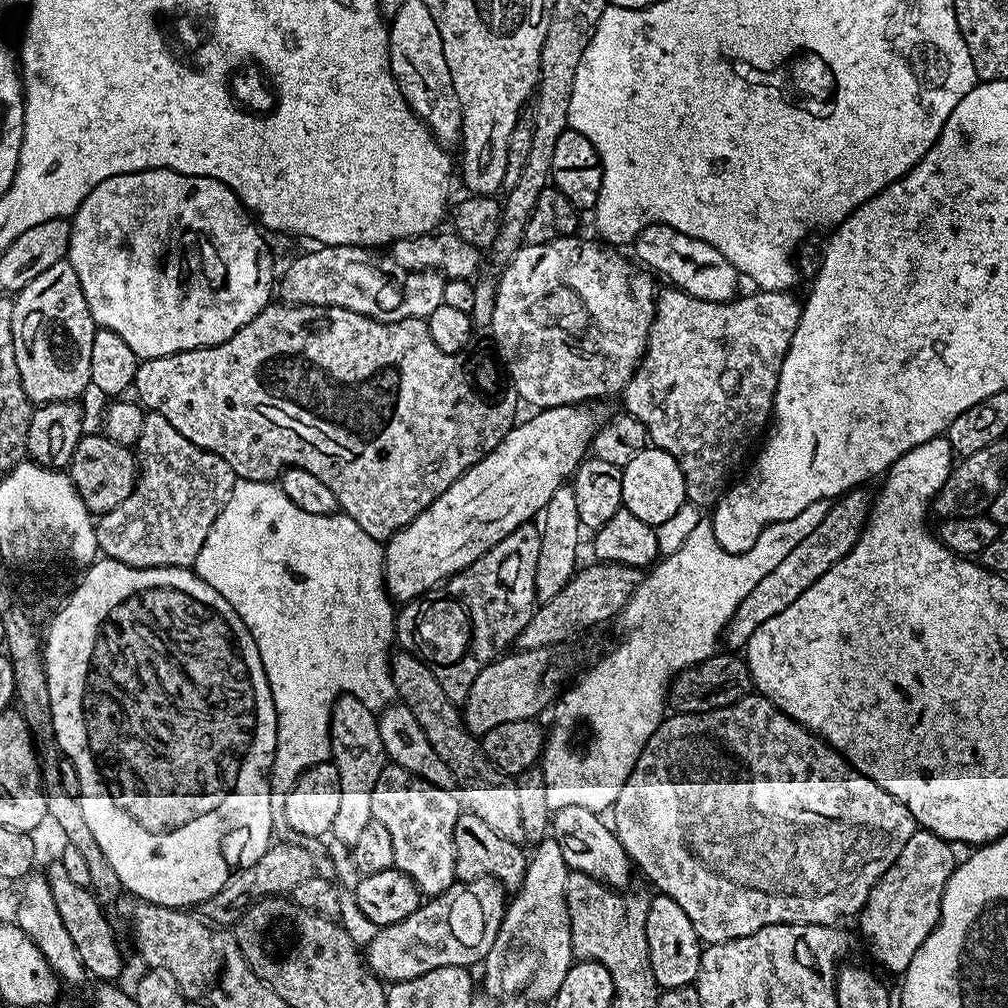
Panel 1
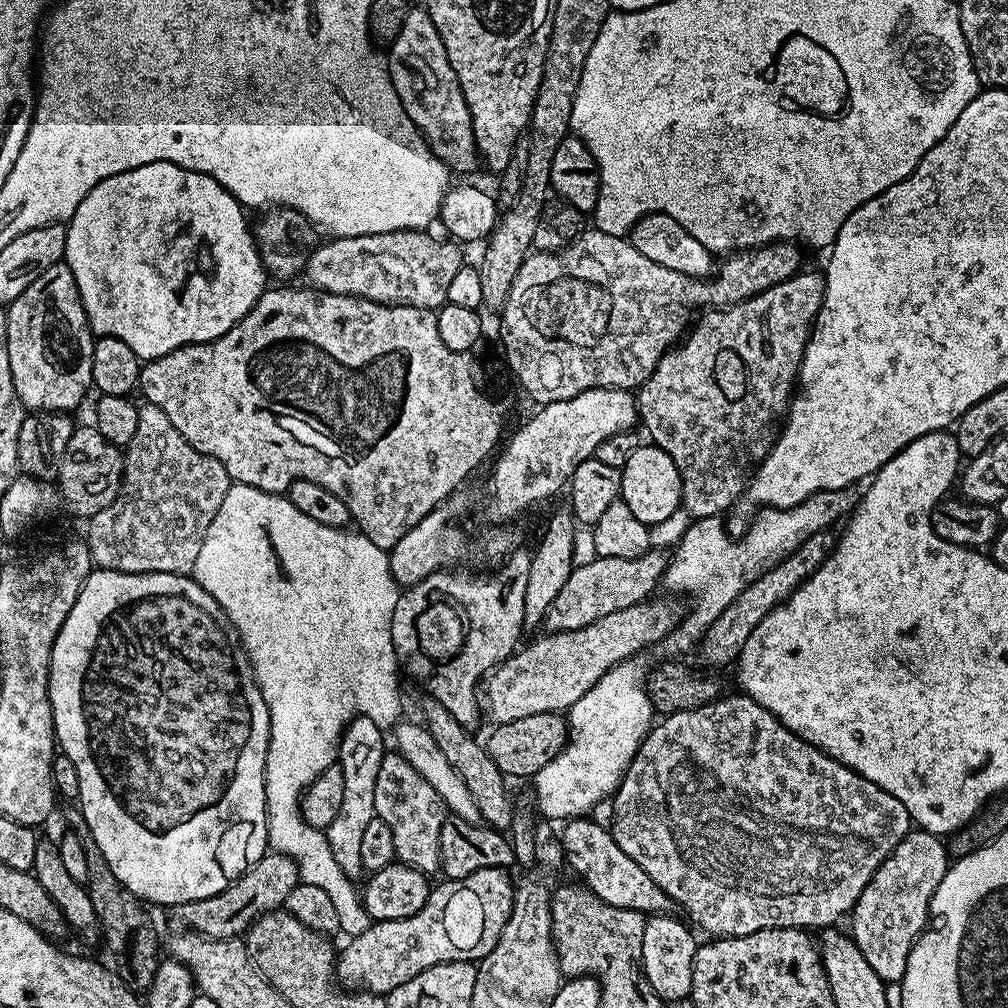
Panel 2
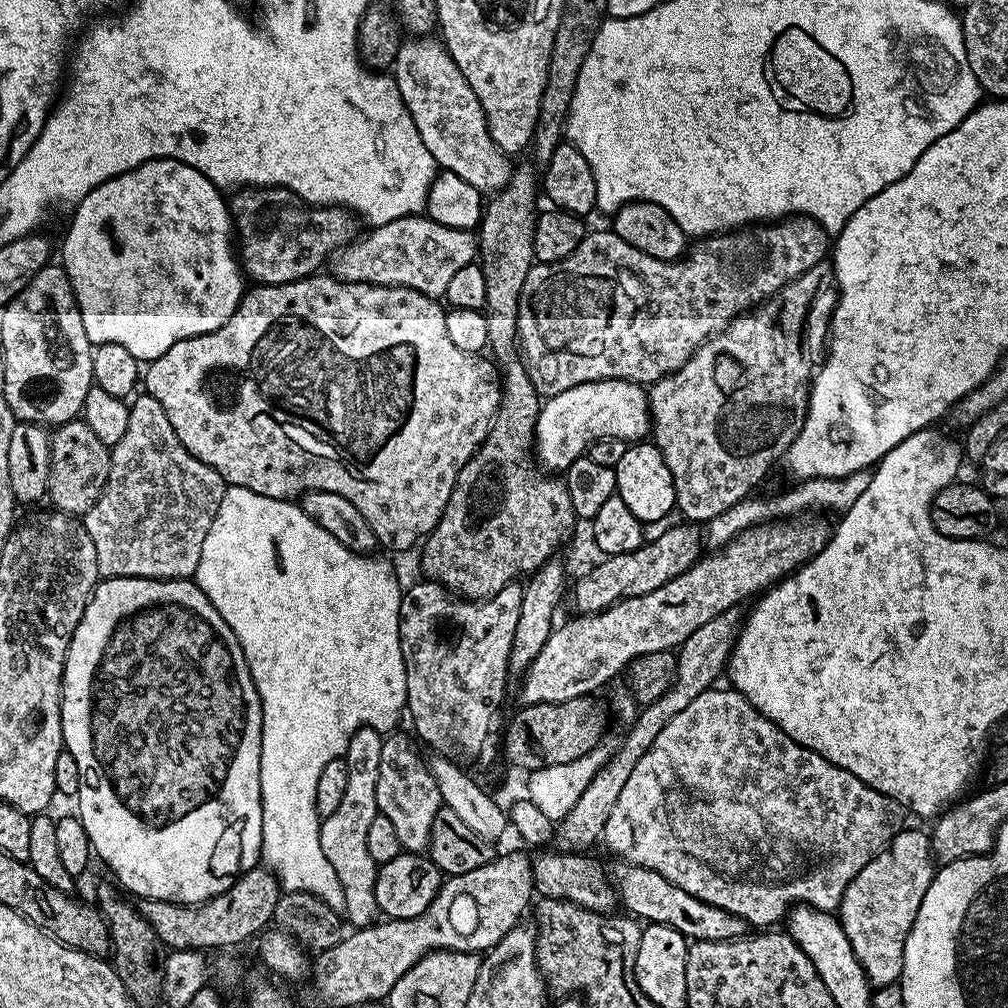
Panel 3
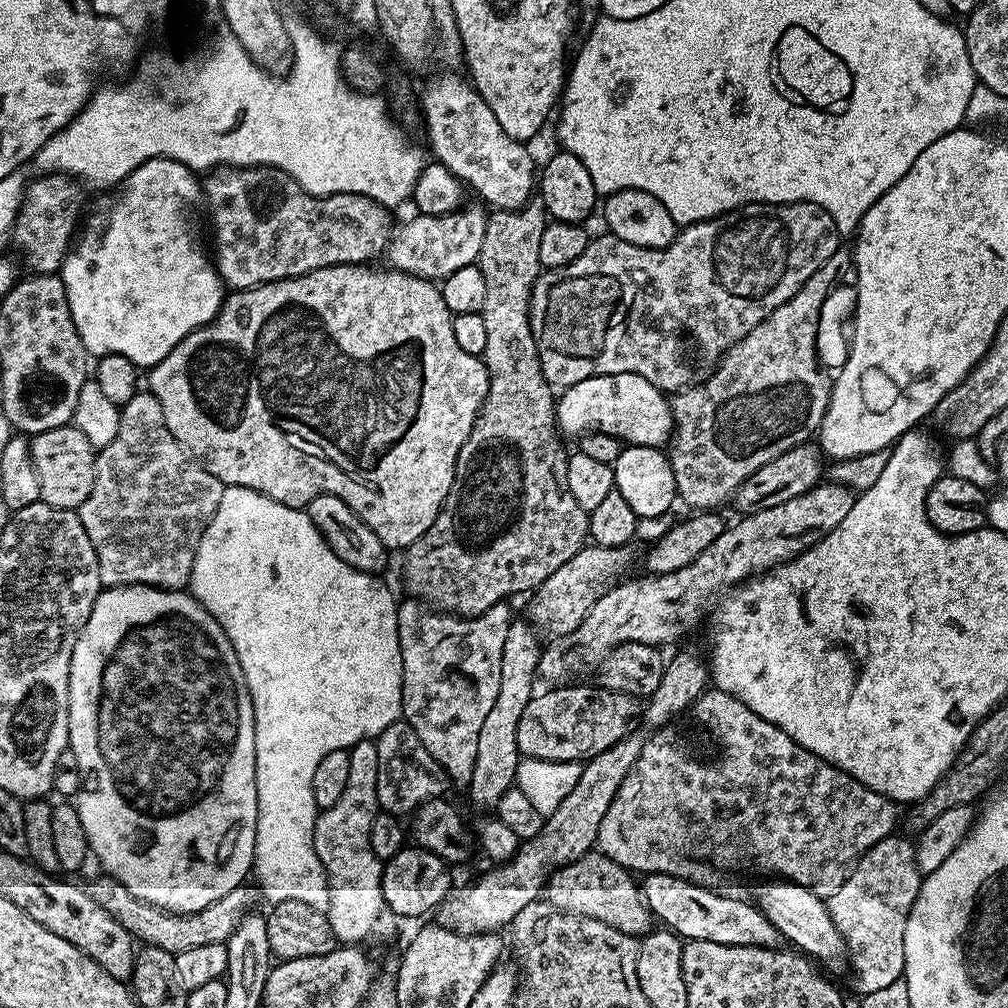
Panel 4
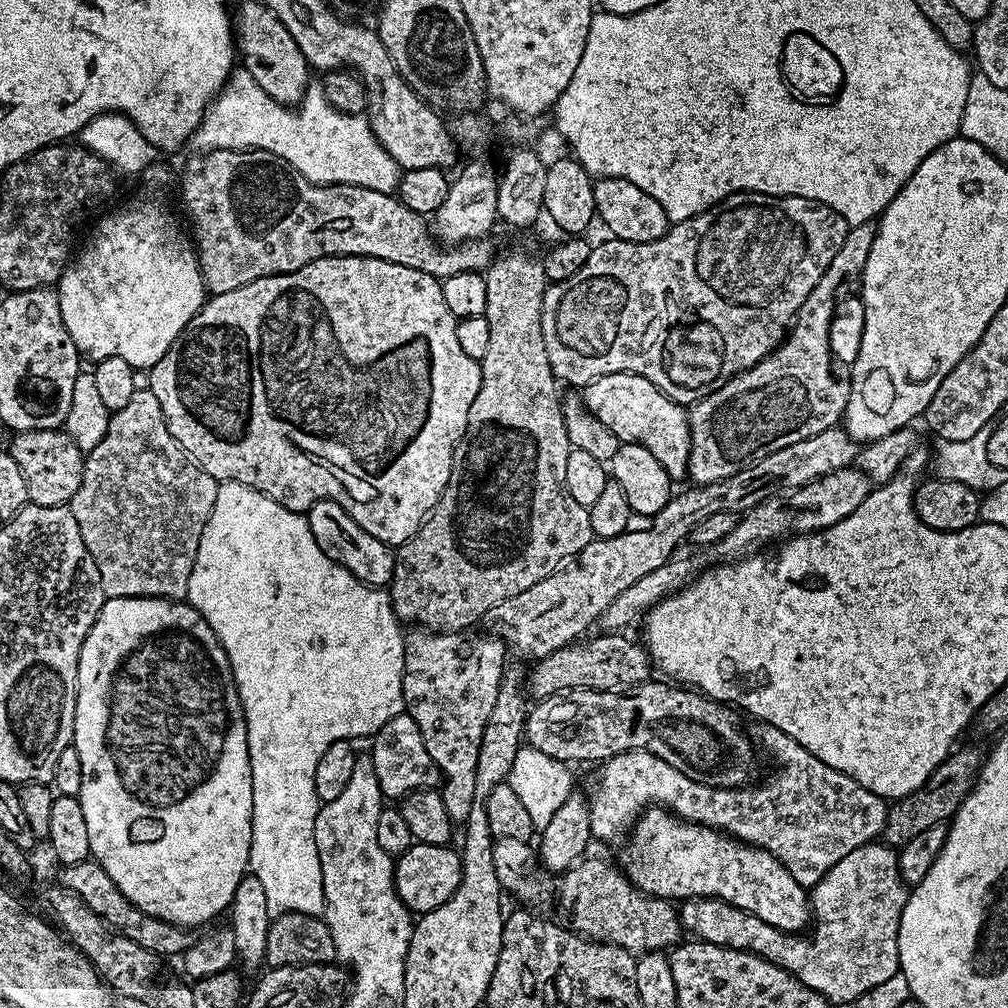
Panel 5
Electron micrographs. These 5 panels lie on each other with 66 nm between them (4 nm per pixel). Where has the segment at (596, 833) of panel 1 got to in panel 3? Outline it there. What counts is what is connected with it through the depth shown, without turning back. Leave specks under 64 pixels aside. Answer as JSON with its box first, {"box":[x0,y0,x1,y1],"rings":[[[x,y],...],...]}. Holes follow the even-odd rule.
{"box":[614,862,746,942],"rings":[[[620,862],[617,865],[616,876],[614,872],[614,887],[622,908],[624,904],[625,913],[648,924],[674,926],[674,930],[678,930],[692,942],[697,940],[738,940],[745,935],[746,925],[742,918],[738,918],[726,910],[718,910],[718,906],[710,906],[706,902],[694,898],[694,894],[686,894],[686,890],[674,886],[674,882],[662,878],[662,874],[658,874],[658,870],[650,870],[627,862]]]}

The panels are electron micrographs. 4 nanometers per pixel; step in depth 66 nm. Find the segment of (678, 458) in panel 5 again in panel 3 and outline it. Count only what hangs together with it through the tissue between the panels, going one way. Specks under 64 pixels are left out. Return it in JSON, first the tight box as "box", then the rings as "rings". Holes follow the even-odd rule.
{"box":[534,380,651,474],"rings":[[[591,380],[570,386],[570,390],[562,390],[541,403],[536,419],[534,456],[541,469],[564,474],[595,440],[640,442],[649,435],[651,422],[647,391],[632,380]]]}

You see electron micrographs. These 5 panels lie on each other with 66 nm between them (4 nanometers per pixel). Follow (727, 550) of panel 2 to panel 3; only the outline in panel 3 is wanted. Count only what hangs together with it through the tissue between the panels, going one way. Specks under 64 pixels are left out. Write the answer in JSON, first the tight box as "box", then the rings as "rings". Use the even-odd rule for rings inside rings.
{"box":[707,471,869,546],"rings":[[[863,471],[855,472],[842,478],[805,480],[797,483],[795,485],[797,488],[792,488],[789,492],[782,493],[781,496],[772,496],[769,500],[756,500],[757,498],[740,500],[734,506],[730,506],[730,510],[718,514],[718,518],[707,521],[707,543],[709,540],[712,546],[723,546],[729,540],[733,540],[740,532],[743,532],[745,528],[751,528],[758,524],[767,524],[781,518],[808,514],[813,510],[819,510],[824,514],[829,514],[828,512],[836,512],[835,514],[846,513],[850,510],[850,506],[854,506],[854,502],[858,502],[858,497],[862,494],[862,490],[866,490],[868,478],[869,473]]]}

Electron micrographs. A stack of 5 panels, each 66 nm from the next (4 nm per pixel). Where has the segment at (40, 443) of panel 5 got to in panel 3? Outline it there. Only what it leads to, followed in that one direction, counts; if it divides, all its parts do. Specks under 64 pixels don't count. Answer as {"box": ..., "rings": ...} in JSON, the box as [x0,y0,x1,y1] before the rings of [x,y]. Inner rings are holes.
{"box":[47,418,110,514],"rings":[[[83,418],[59,425],[51,433],[50,472],[47,499],[58,512],[83,514],[89,512],[104,492],[110,470],[110,448],[96,435]]]}

